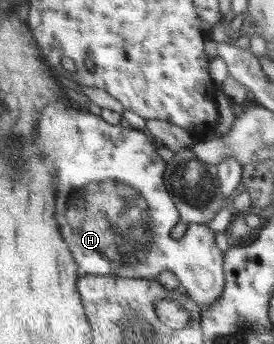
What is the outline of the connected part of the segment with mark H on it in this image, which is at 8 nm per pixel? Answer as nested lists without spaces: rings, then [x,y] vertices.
[[[49,103],[39,111],[37,135],[32,138],[32,144],[36,144],[41,154],[41,160],[49,162],[57,170],[57,194],[55,194],[55,218],[59,224],[59,232],[69,248],[69,254],[78,264],[78,276],[84,275],[111,275],[113,277],[133,278],[133,279],[156,279],[156,277],[165,270],[171,270],[178,282],[187,289],[188,297],[196,302],[200,308],[207,308],[213,302],[221,298],[225,289],[225,274],[223,273],[223,255],[217,244],[212,230],[205,225],[185,222],[181,220],[179,212],[173,203],[171,193],[165,188],[164,169],[165,162],[155,151],[154,138],[146,131],[137,129],[128,129],[122,125],[112,125],[105,122],[101,117],[83,110],[69,107],[63,103]]]

